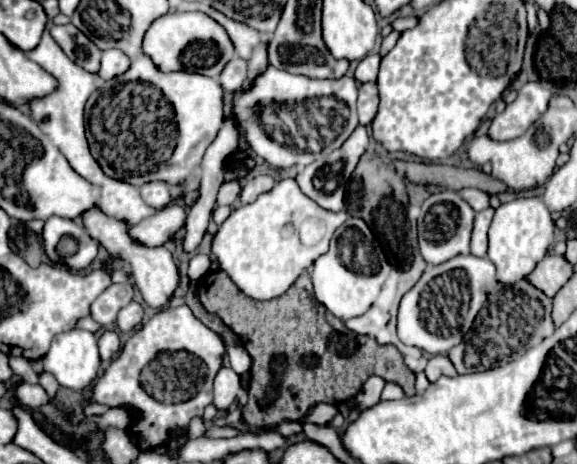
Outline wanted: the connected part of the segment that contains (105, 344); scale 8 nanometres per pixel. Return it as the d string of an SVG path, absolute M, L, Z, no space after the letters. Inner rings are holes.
M104 331L98 339L98 347L100 347L100 357L102 361L110 361L118 351L120 351L120 341L118 341L118 333L114 331Z

